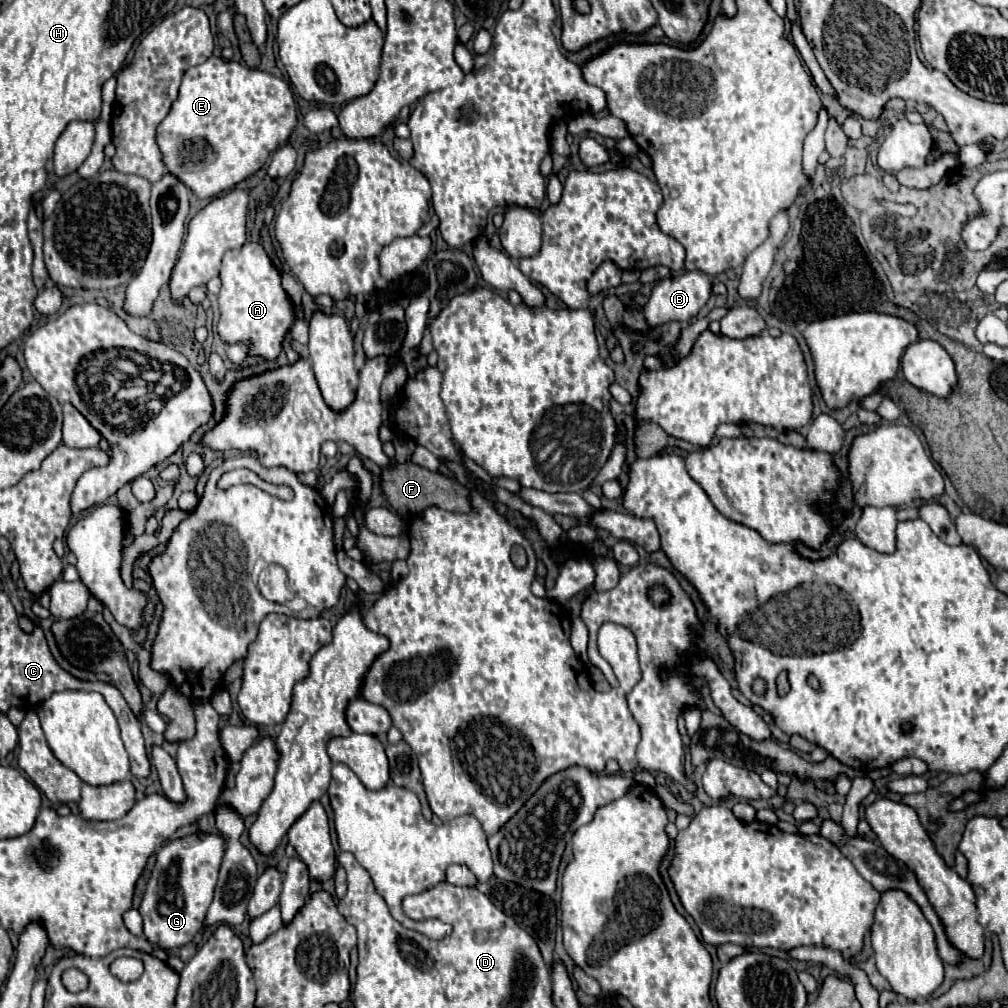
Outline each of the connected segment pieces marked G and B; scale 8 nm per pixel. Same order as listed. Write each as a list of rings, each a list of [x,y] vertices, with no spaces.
[[[189,834],[167,842],[157,852],[157,862],[139,906],[145,940],[163,950],[171,950],[181,948],[195,938],[213,900],[223,852],[225,838],[217,834]]]
[[[693,270],[693,272],[683,272],[679,276],[671,276],[665,278],[661,282],[657,282],[653,286],[653,292],[647,300],[647,304],[643,306],[643,314],[649,326],[663,326],[669,320],[677,320],[677,322],[687,322],[691,318],[695,318],[699,314],[699,310],[707,304],[707,300],[711,298],[711,280],[705,272]]]

